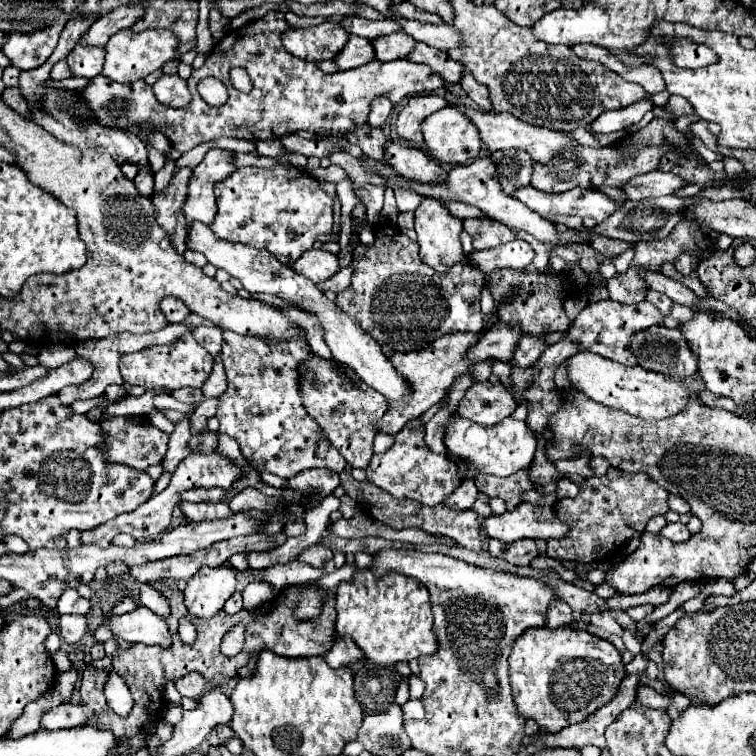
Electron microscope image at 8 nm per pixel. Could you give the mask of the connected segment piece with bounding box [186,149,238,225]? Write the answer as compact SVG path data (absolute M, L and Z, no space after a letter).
M210 149L204 161L192 171L190 187L188 187L188 201L186 201L186 219L210 223L216 213L216 197L214 197L214 183L226 179L236 171L234 151L228 149Z

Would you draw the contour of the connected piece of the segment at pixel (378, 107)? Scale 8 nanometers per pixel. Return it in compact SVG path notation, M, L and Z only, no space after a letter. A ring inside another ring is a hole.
M378 99L378 101L374 101L372 111L370 111L366 123L368 123L370 127L374 127L374 129L376 129L376 127L382 127L384 121L388 119L390 111L392 111L392 105L390 105L386 99Z

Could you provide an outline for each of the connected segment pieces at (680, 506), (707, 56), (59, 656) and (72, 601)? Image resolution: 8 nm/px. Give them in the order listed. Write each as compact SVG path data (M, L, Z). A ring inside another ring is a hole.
M670 495L668 497L668 507L670 507L670 511L676 511L680 515L690 511L690 505L686 505L686 501L682 497L678 497L678 495Z
M680 41L672 43L672 57L678 67L692 67L692 69L718 61L708 47L696 43L680 43Z
M58 650L51 656L57 670L61 673L72 669L72 663L70 659L62 651Z
M66 589L58 599L58 613L86 613L90 609L90 601L80 597L76 589Z

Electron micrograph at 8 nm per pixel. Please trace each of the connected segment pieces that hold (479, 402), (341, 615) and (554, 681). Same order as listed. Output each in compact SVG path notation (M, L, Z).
M490 381L472 385L462 399L462 417L468 417L480 425L496 425L504 417L510 417L516 409L514 397L510 397L508 389Z
M358 569L352 581L338 585L336 613L336 633L352 637L362 653L376 665L392 667L398 661L410 661L420 655L436 653L430 593L426 585L414 577L392 571L376 577L370 569Z
M548 627L528 629L514 643L508 663L510 663L512 695L514 695L514 703L520 711L520 715L526 719L534 719L548 733L556 733L568 725L580 723L590 713L594 713L598 707L612 701L614 695L618 693L622 679L626 677L620 653L610 641L600 639L582 629L574 631L570 627L562 627L562 629L554 629L554 631Z

